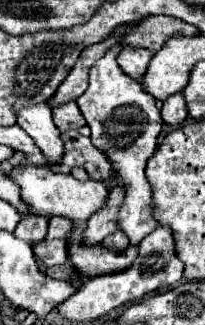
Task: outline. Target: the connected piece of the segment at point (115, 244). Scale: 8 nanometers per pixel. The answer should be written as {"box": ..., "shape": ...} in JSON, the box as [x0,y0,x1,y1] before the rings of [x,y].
{"box":[102,231,130,251],"shape":[[[116,231],[116,233],[108,235],[108,239],[104,239],[102,245],[112,249],[112,251],[124,251],[124,247],[128,247],[130,243],[128,243],[128,237],[124,231]]]}

